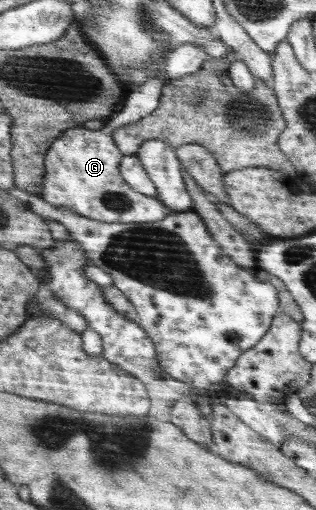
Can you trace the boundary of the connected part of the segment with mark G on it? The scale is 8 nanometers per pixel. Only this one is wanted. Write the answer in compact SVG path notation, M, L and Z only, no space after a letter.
M158 78L149 79L140 89L128 93L123 108L119 109L117 115L111 115L103 128L92 131L81 126L59 135L46 152L46 176L40 192L42 199L51 205L69 208L81 216L107 224L157 222L165 219L170 212L162 201L138 193L123 180L121 163L124 154L114 141L117 127L125 123L133 124L157 108L163 87L164 83Z

